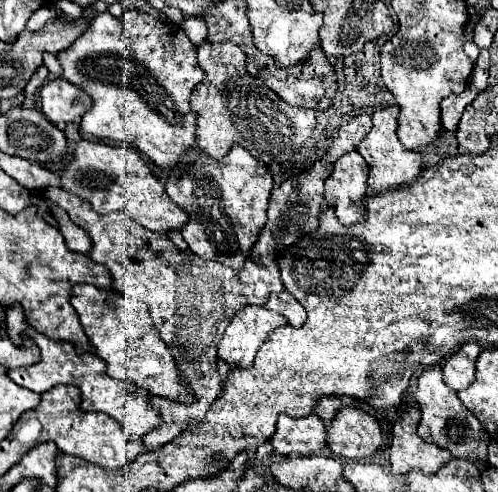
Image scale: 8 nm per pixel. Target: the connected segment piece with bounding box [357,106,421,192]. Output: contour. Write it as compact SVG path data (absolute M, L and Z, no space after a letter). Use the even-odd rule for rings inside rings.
M387 106L379 108L373 112L373 128L367 134L367 138L357 146L357 152L365 158L369 166L369 180L367 186L373 192L383 192L383 190L393 190L395 186L401 184L411 184L419 172L421 172L421 154L417 150L405 150L395 134L397 130L397 106Z

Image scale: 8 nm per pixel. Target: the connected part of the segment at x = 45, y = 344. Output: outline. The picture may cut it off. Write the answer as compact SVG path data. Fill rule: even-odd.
M13 304L7 308L7 334L15 346L23 346L23 342L29 338L39 350L41 350L41 360L33 366L23 366L23 368L13 368L7 370L7 376L17 382L19 386L25 386L33 392L45 392L57 384L73 384L81 388L83 394L83 404L81 408L85 412L105 412L113 416L115 420L121 422L125 430L129 430L133 436L143 436L151 428L161 424L159 412L147 404L149 394L137 394L137 388L129 382L117 380L105 372L105 362L99 360L99 356L93 350L79 352L73 342L67 340L53 340L47 338L45 334L39 334L29 322L19 304Z

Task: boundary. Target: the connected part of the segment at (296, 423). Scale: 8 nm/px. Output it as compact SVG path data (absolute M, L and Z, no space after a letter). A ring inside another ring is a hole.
M281 414L276 431L269 442L279 456L309 456L325 448L325 428L315 414L309 414L305 418L291 418L287 414Z

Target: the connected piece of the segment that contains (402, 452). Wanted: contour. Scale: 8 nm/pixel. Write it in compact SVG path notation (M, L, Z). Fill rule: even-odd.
M409 414L401 416L393 424L393 442L389 448L389 462L395 474L405 474L411 468L421 468L425 474L435 474L451 454L439 450L435 444L427 444L417 434L417 418Z

